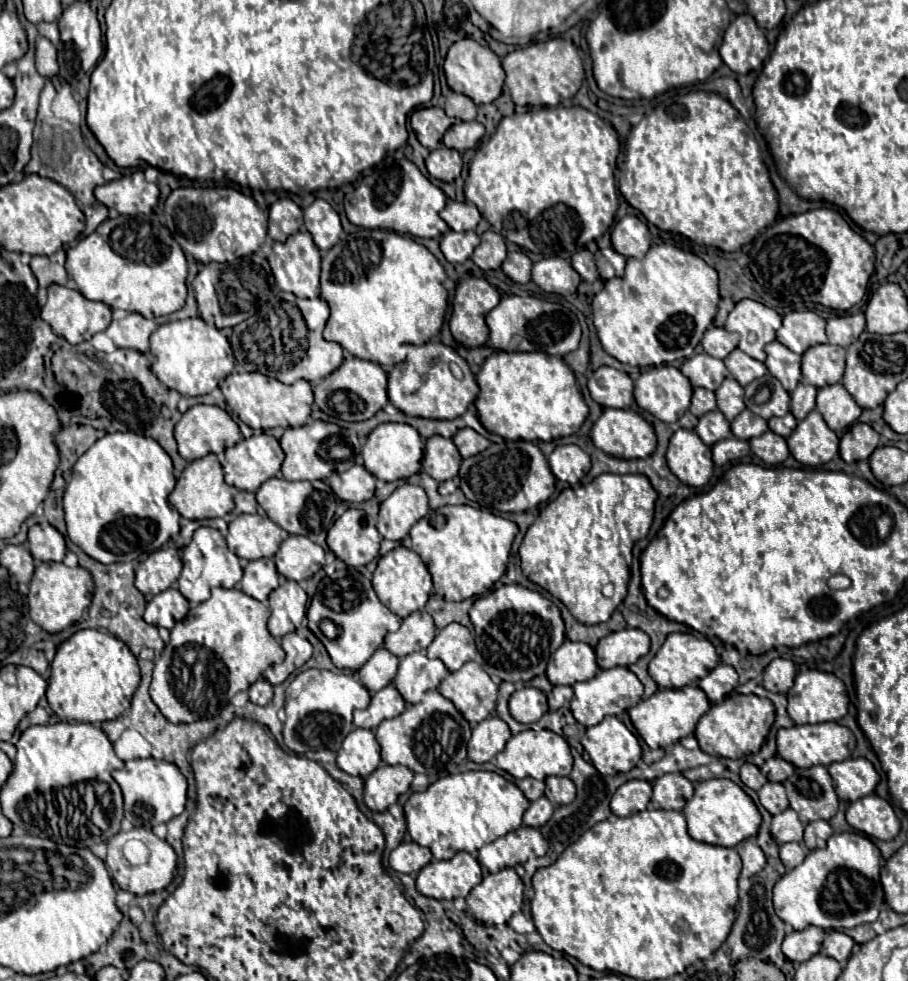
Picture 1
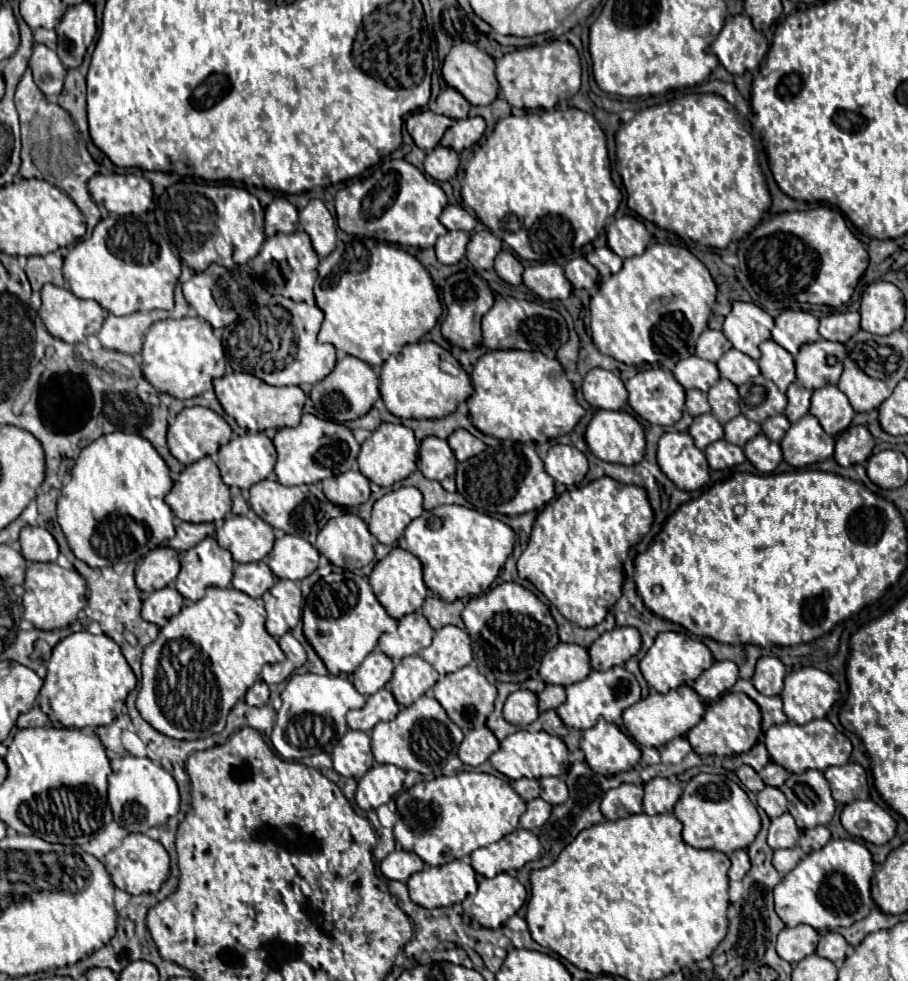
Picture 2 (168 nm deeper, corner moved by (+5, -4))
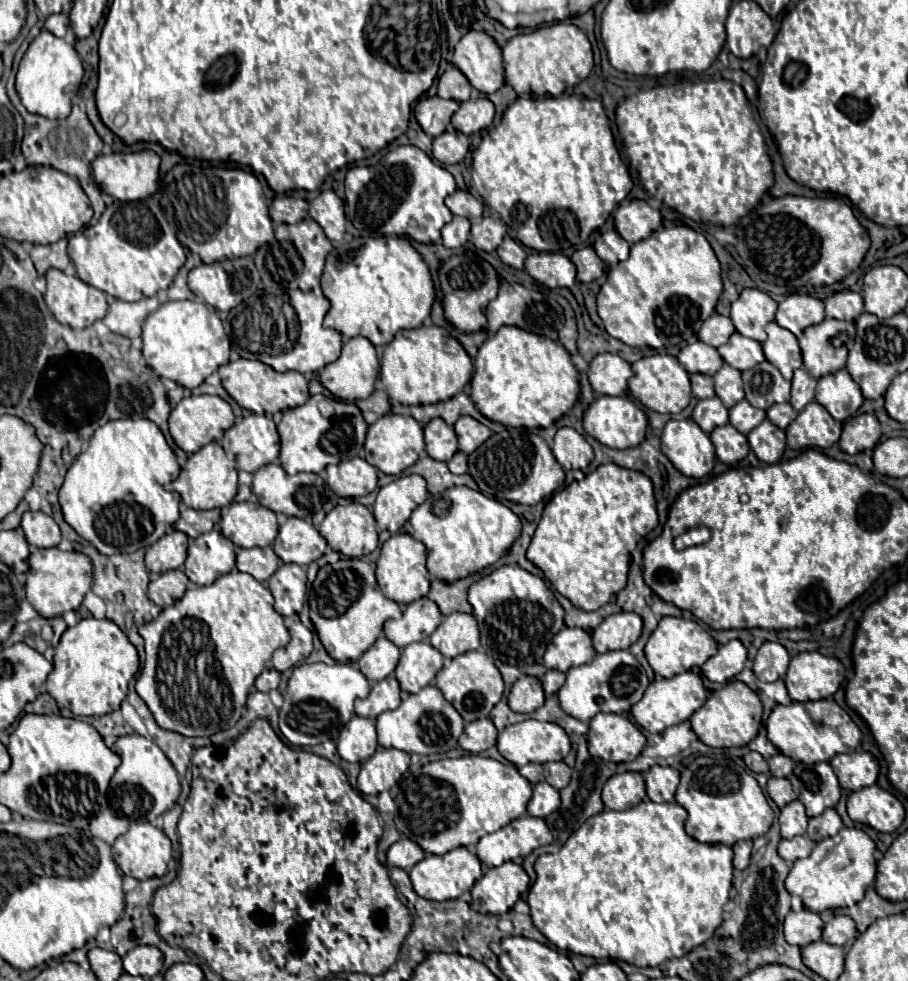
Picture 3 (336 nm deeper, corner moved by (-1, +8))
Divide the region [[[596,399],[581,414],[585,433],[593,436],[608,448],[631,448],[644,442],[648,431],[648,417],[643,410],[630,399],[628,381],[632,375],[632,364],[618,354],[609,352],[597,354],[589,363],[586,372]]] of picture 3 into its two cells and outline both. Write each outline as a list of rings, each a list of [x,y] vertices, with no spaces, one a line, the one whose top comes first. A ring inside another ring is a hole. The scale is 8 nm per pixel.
[[[597,354],[589,363],[585,375],[596,397],[629,395],[628,381],[632,375],[632,364],[618,354]]]
[[[629,395],[596,397],[581,414],[585,433],[614,449],[631,448],[644,442],[648,431],[648,417],[630,398]]]

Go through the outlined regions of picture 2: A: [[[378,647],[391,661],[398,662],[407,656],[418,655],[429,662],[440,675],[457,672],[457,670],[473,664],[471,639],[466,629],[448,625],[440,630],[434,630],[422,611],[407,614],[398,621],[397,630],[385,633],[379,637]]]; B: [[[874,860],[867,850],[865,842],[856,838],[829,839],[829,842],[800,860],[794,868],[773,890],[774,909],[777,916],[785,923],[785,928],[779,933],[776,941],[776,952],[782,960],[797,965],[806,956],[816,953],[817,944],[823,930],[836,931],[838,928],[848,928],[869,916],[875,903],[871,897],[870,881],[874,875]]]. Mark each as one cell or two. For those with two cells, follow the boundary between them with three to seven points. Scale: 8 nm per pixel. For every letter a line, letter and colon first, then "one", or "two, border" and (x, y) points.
A: two, border (435, 630), (431, 642), (418, 654)
B: two, border (786, 927), (802, 923), (810, 925), (820, 932)

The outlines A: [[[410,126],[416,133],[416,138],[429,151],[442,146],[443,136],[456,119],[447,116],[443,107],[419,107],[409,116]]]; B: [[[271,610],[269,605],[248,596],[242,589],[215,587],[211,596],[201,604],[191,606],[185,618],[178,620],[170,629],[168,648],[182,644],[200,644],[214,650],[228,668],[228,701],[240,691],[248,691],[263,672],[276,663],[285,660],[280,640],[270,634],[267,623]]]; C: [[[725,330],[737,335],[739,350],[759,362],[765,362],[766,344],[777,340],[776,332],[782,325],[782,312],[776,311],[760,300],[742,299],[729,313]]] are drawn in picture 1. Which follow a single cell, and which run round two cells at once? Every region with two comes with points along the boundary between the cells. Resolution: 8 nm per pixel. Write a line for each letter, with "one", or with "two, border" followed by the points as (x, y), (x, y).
A: one
B: one
C: one

